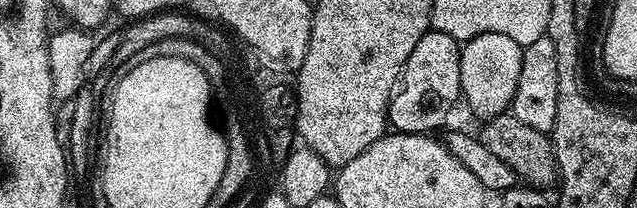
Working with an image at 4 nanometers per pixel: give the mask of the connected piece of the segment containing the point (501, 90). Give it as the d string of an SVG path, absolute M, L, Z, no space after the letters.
M497 32L476 35L462 46L460 56L460 84L462 98L470 105L478 120L489 120L511 109L516 92L516 80L520 80L520 60L523 47L511 37Z

